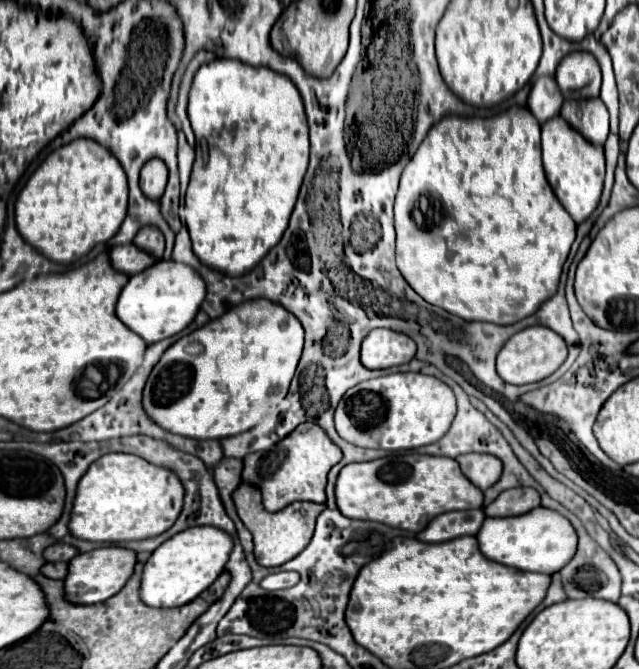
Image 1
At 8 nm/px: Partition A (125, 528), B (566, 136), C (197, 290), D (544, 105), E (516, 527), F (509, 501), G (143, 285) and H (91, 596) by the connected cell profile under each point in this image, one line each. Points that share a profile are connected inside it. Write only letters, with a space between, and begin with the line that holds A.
A
B
C G
D
E
F
H

